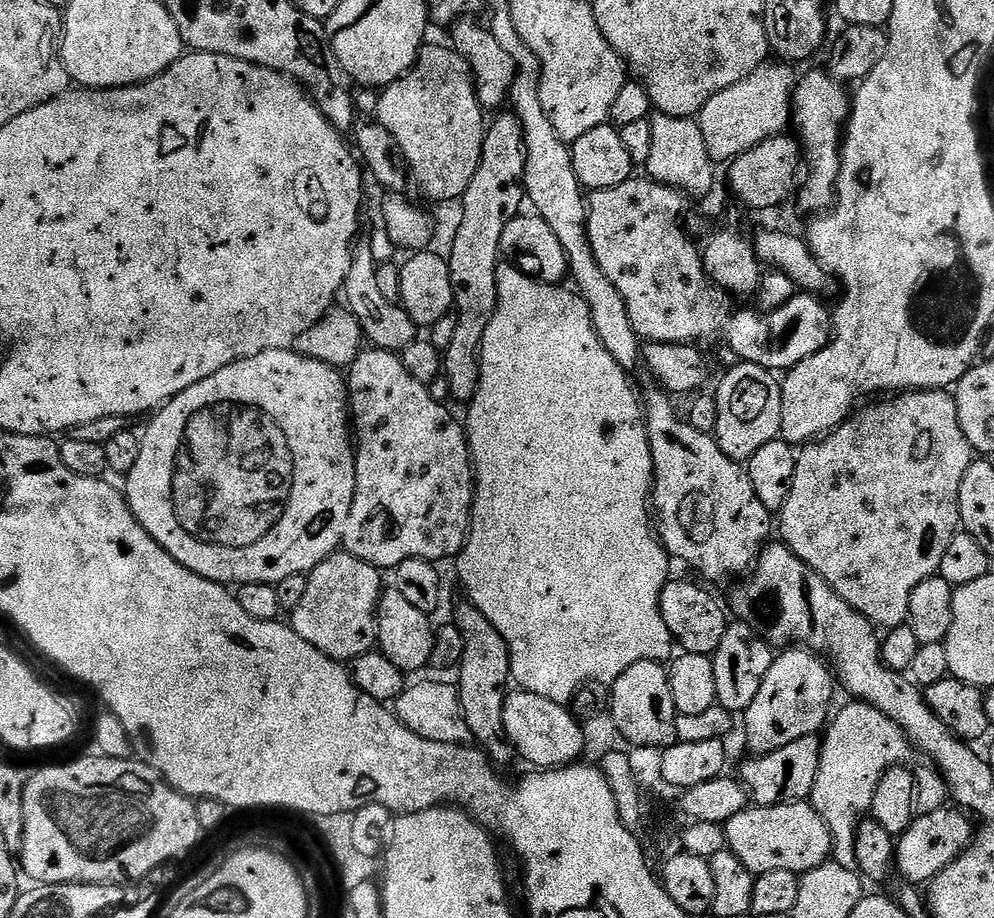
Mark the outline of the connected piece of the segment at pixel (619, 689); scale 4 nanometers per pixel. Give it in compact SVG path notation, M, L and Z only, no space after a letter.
M654 660L636 662L610 686L608 713L614 720L619 737L629 745L654 746L661 750L676 740L677 711L674 694L670 694L668 668Z

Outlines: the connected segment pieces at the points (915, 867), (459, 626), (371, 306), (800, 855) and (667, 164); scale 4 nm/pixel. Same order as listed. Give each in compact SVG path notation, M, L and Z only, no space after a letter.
M952 806L917 815L912 825L896 840L895 871L900 871L908 879L905 881L909 885L927 885L942 870L951 866L960 853L968 849L974 839L974 827L972 828L971 822L973 823L963 811Z
M463 603L457 606L454 617L456 629L462 634L464 643L464 653L458 665L461 710L475 743L488 753L493 765L501 766L517 759L516 750L506 734L506 725L502 723L502 706L509 687L507 684L512 680L510 654L502 634L490 626L490 618L486 618L486 614L482 614L482 610L475 608L472 603Z
M365 238L357 239L352 249L352 261L350 262L350 274L344 279L344 290L342 293L343 303L349 312L358 318L358 326L362 326L364 339L373 348L380 348L384 352L403 352L410 342L418 339L418 325L406 314L397 301L385 298L382 289L378 287L378 259L372 253L372 244Z
M797 802L794 804L779 804L769 808L749 806L744 811L734 814L724 824L724 839L727 851L732 852L753 874L769 872L770 870L790 870L803 874L814 870L818 866L829 863L832 854L832 835L822 822L822 818L812 809L811 803Z
M656 114L651 117L651 122L654 139L646 165L647 175L657 184L678 188L689 197L701 198L711 192L713 182L718 179L718 172L715 172L713 160L706 152L705 139L702 138L702 130L697 121Z

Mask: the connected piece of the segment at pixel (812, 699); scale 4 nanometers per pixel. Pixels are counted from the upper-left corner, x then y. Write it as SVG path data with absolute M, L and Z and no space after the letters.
M803 646L781 651L773 659L770 670L766 670L754 702L742 713L747 751L753 757L764 756L767 752L782 750L782 746L790 746L790 742L798 742L798 738L817 735L829 723L828 707L832 704L832 691L837 688L825 657Z

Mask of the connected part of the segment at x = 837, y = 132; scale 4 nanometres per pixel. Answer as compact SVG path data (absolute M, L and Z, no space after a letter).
M821 70L803 73L793 90L790 124L793 129L796 127L795 135L800 141L802 160L806 165L806 175L798 192L800 208L804 212L820 214L836 202L842 129L850 111L850 96L844 93L844 88L841 81L832 79L827 71Z

